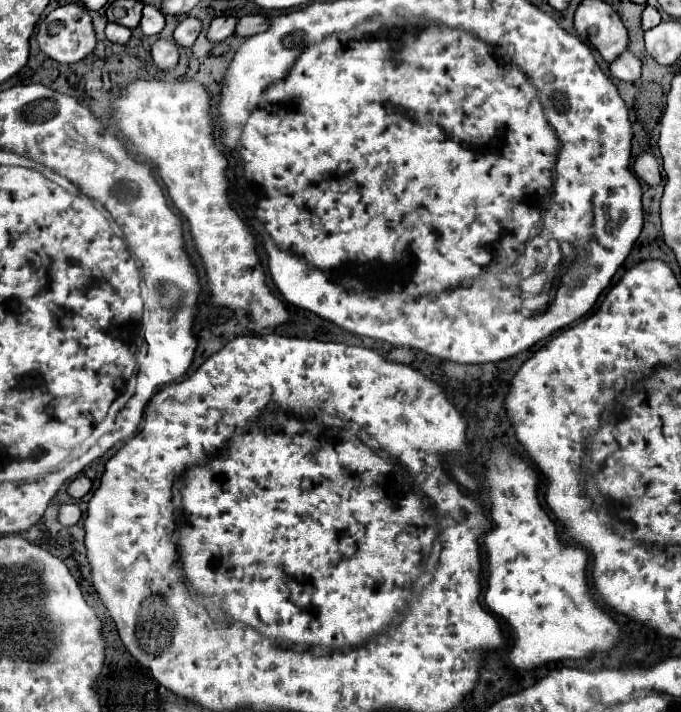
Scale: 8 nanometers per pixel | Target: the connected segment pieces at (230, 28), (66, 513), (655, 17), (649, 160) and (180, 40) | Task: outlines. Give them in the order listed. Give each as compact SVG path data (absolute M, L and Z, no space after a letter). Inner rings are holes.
M233 16L213 18L213 22L207 30L207 38L211 42L221 42L221 40L225 40L227 36L231 36L235 32L235 24L237 24L237 18L233 18Z
M63 504L63 506L59 508L59 522L61 522L63 526L73 526L73 524L77 524L79 520L81 520L81 510L79 510L77 504Z
M647 6L647 8L645 8L645 12L643 12L643 28L645 28L645 30L649 30L649 28L655 28L659 22L661 22L661 16L659 16L659 12L657 12L655 8Z
M639 154L635 164L633 164L633 170L637 174L639 180L643 180L645 184L649 186L659 186L661 184L661 170L659 170L659 164L657 164L657 158L653 154Z
M185 18L173 32L173 40L177 42L177 46L183 46L183 48L191 48L197 40L201 32L201 22L197 18Z

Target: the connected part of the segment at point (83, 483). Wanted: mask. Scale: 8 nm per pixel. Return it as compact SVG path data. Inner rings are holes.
M77 476L71 484L69 484L69 488L67 488L67 492L69 492L69 496L73 496L73 498L83 498L87 492L91 490L91 480L87 478L87 476Z

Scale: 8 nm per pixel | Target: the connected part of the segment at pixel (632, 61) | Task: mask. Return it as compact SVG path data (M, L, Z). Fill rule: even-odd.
M627 50L611 64L611 74L623 82L635 82L641 76L641 60Z

